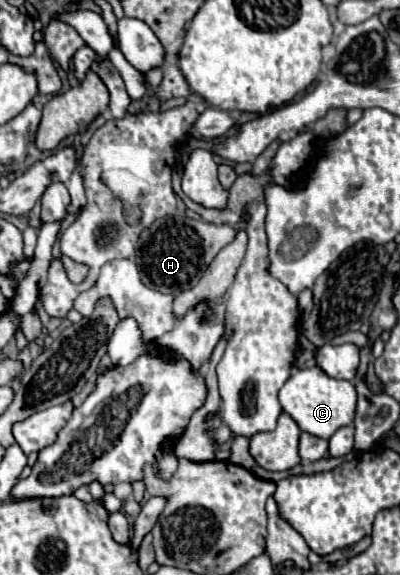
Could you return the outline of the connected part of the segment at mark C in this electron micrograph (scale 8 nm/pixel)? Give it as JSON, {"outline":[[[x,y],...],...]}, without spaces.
{"outline":[[[320,367],[310,369],[298,369],[290,375],[290,379],[284,383],[284,387],[278,393],[280,405],[284,413],[288,413],[302,431],[330,439],[340,427],[350,425],[356,411],[356,389],[350,381],[344,379],[332,379],[328,377]]]}

